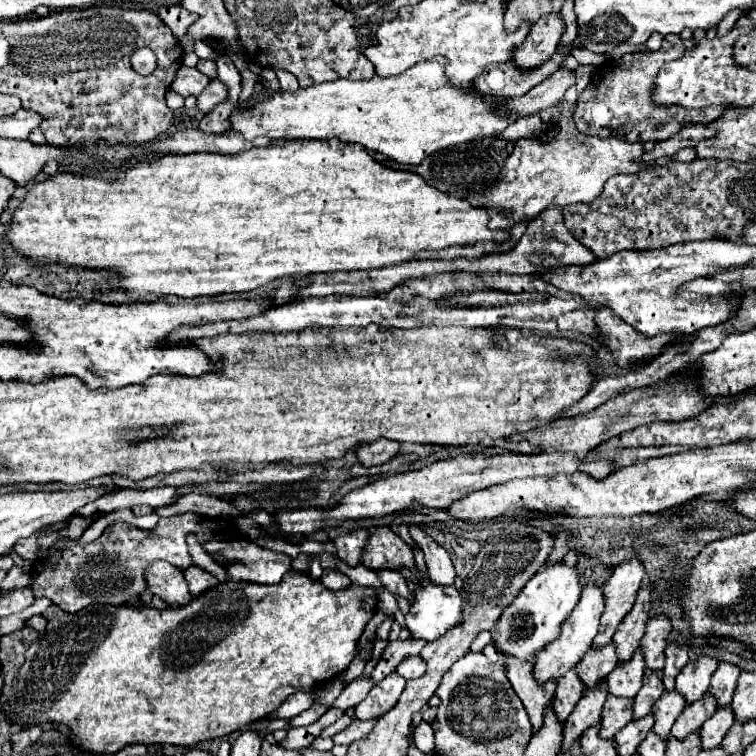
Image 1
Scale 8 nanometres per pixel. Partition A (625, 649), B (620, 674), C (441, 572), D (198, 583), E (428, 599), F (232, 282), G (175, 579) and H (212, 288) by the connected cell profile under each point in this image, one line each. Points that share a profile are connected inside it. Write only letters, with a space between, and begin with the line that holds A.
A
B
C
D
E
F H
G

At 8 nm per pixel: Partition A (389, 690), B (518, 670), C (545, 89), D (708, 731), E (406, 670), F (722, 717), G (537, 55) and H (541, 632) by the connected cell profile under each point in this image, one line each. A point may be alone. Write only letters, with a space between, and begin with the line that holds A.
A
B
C
D F
E
G
H

